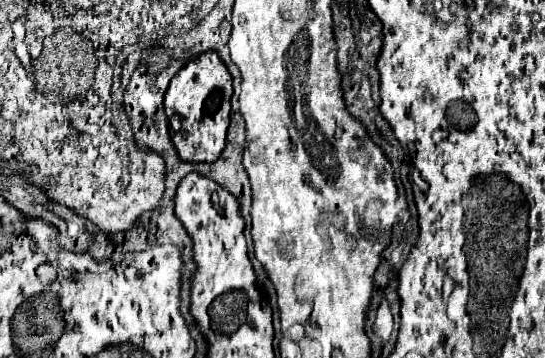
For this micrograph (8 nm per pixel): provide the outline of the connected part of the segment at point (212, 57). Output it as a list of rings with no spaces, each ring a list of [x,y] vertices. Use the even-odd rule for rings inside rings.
[[[207,51],[201,53],[199,57],[193,57],[173,79],[171,85],[165,93],[165,113],[167,117],[171,117],[173,113],[179,113],[183,117],[183,129],[173,133],[171,141],[179,153],[181,159],[185,161],[217,161],[223,147],[225,147],[225,133],[229,127],[229,111],[231,111],[231,83],[233,77],[227,71],[227,67],[223,65],[223,61],[219,59],[219,55],[215,51]]]

